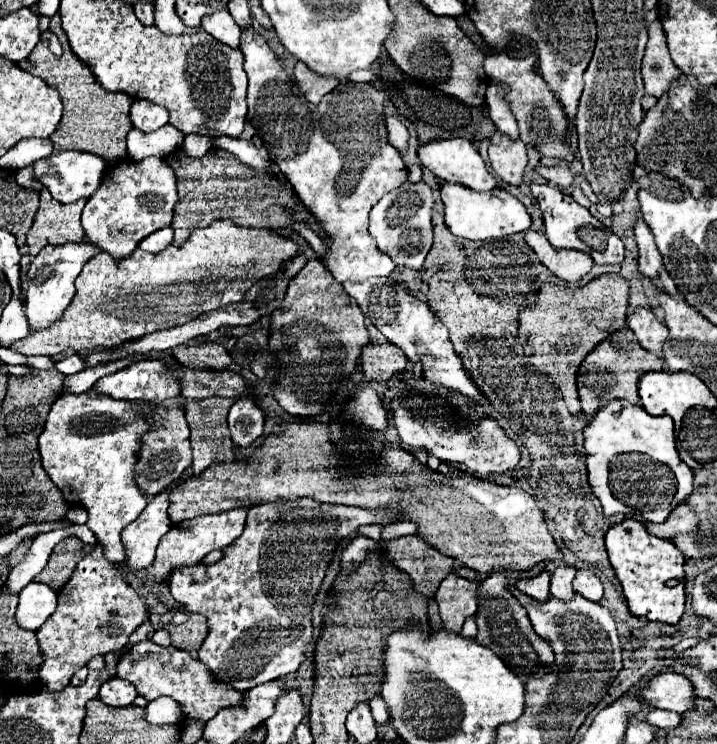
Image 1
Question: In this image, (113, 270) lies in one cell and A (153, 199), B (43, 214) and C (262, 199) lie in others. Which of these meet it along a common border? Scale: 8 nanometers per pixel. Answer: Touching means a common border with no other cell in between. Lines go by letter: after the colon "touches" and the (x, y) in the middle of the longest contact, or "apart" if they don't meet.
A: touches (116, 258)
B: apart
C: touches (229, 220)

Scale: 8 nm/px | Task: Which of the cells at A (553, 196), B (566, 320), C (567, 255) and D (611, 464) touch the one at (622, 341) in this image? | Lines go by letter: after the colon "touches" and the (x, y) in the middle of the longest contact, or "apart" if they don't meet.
A: apart
B: touches (582, 363)
C: apart
D: touches (613, 400)

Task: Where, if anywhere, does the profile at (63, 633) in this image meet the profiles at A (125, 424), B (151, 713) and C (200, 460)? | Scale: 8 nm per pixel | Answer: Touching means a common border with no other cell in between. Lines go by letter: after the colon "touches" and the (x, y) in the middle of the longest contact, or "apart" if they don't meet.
A: touches (107, 557)
B: apart
C: apart

